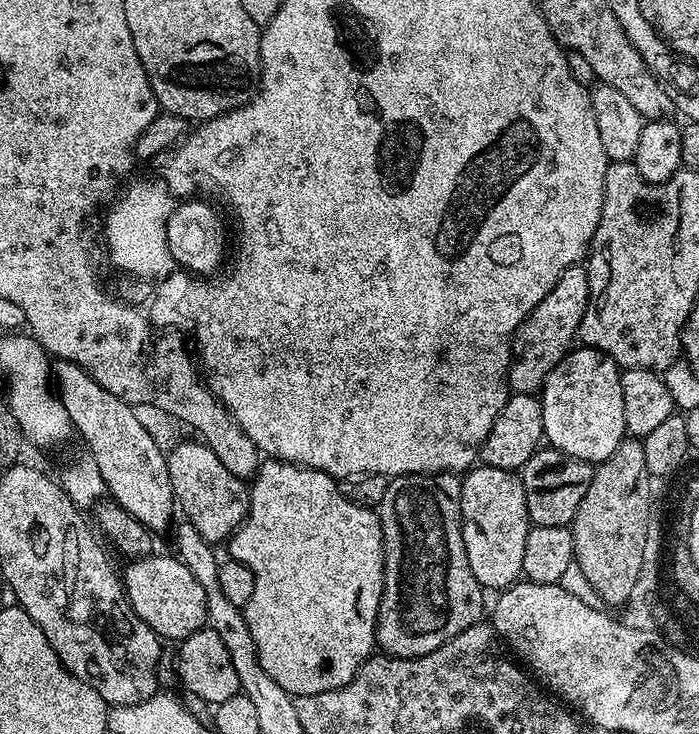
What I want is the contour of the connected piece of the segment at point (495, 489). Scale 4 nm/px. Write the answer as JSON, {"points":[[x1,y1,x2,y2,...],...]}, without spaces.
{"points":[[476,466,463,477,460,489,460,529,470,570,485,590,509,588,521,579,522,553,530,527,524,484,516,472]]}

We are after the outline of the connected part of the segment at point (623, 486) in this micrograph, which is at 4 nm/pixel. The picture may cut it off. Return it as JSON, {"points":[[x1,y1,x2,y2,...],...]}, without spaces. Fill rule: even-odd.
{"points":[[625,438,601,464,595,465,590,487,571,522,575,564,586,574,590,586,598,590,605,605,622,606,623,598,636,579,640,549,644,540,648,491,654,487,646,470,646,450,640,438]]}

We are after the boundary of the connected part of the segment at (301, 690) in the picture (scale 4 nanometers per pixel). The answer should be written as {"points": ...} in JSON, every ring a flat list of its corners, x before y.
{"points":[[268,458,261,463,259,472,251,481,248,516,240,523,240,528,232,539,227,541,227,548,227,555,231,559,242,562,256,576,254,595,243,610,246,622,250,626,250,635,254,638,254,646,258,650,258,662,262,662,262,670,266,670,266,674,270,674,270,678,274,678,274,682,278,682,278,686,282,686,282,690,286,690,294,698,322,694,326,690,334,690,349,684,377,647,376,623,384,589,384,543,379,515,371,508,363,508,350,502,350,498,340,493,339,483,325,472]]}

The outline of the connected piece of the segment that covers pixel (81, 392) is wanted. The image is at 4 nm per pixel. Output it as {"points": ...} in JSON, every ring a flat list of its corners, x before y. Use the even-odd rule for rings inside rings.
{"points":[[56,360,54,364,54,380,58,385,58,395,62,406,66,406,66,414,70,414,73,429,84,439,88,447,91,463,98,466,98,474,102,474,107,495,123,506,138,522,145,524,153,534,160,534,173,527,172,508,174,512,174,497,170,470,165,449,160,449,160,444,148,433,148,428,136,417,137,409,127,404,122,398,104,390,82,366,69,360]]}

